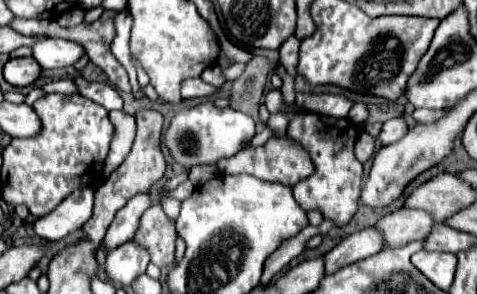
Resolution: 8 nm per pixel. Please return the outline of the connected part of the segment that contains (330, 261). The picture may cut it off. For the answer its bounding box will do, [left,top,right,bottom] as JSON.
[325,228,383,274]

